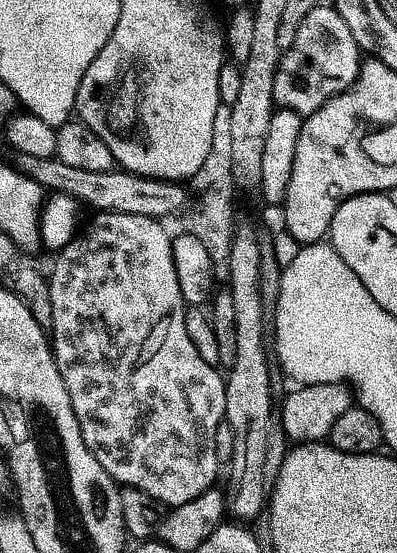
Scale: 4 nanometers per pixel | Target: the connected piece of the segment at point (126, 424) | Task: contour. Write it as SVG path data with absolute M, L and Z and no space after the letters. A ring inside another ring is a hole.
M101 212L99 215L93 216L92 230L88 233L88 250L85 251L84 257L88 261L64 261L61 265L56 265L50 272L50 284L48 290L50 291L50 299L52 300L52 306L54 307L54 323L50 330L50 340L52 342L52 348L54 350L54 356L56 358L56 366L58 371L61 372L62 379L65 380L66 390L70 395L70 401L73 403L73 410L76 412L78 423L81 425L82 435L85 437L85 441L89 448L96 453L96 457L101 461L105 467L105 471L108 472L117 484L121 487L128 486L130 488L140 489L148 498L151 498L153 502L168 505L167 507L175 507L178 505L185 505L190 503L194 499L198 499L202 494L207 493L209 489L213 488L217 484L216 476L220 473L220 453L216 450L216 436L220 433L220 425L225 424L225 413L227 411L227 387L225 378L222 376L221 370L215 365L206 363L206 360L202 359L198 351L195 349L194 343L190 339L190 335L186 331L186 315L187 308L184 302L182 293L182 287L179 286L178 268L175 266L174 251L172 250L173 238L168 237L168 233L163 229L161 222L154 218L143 217L142 215L134 214L120 214Z

